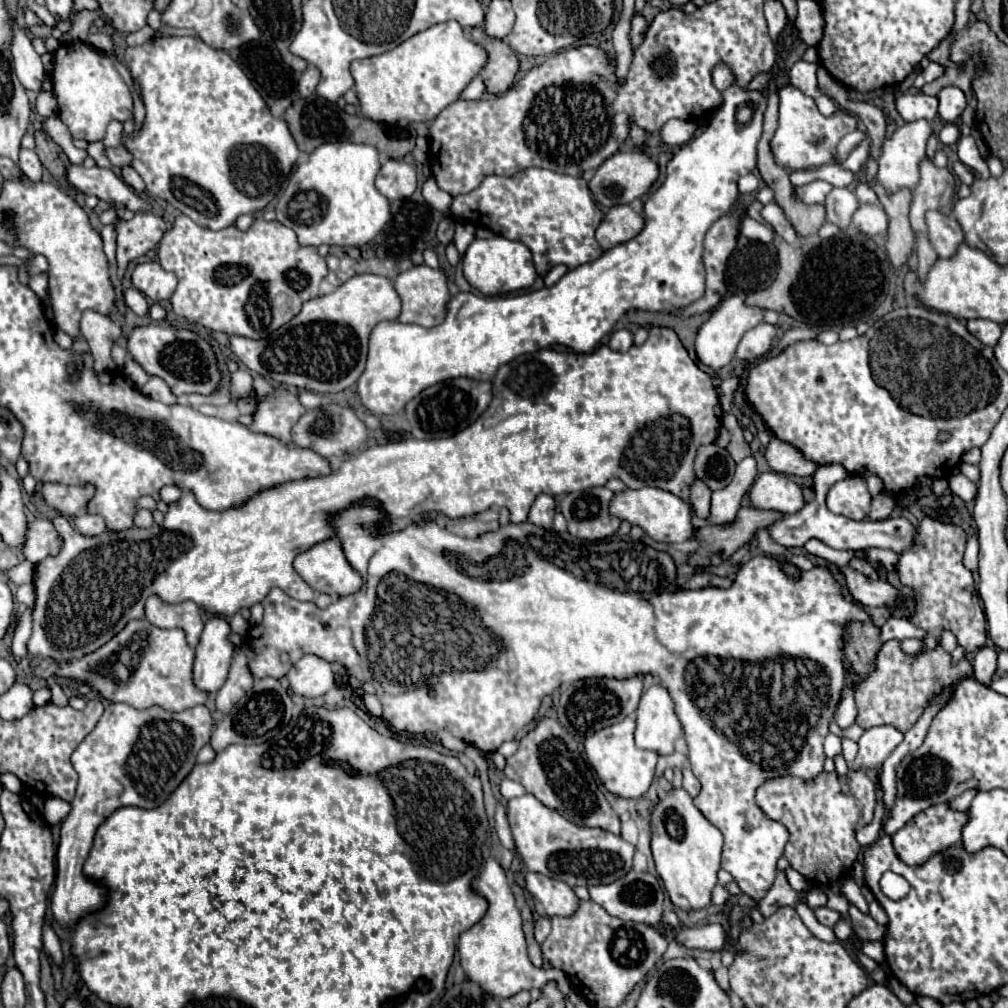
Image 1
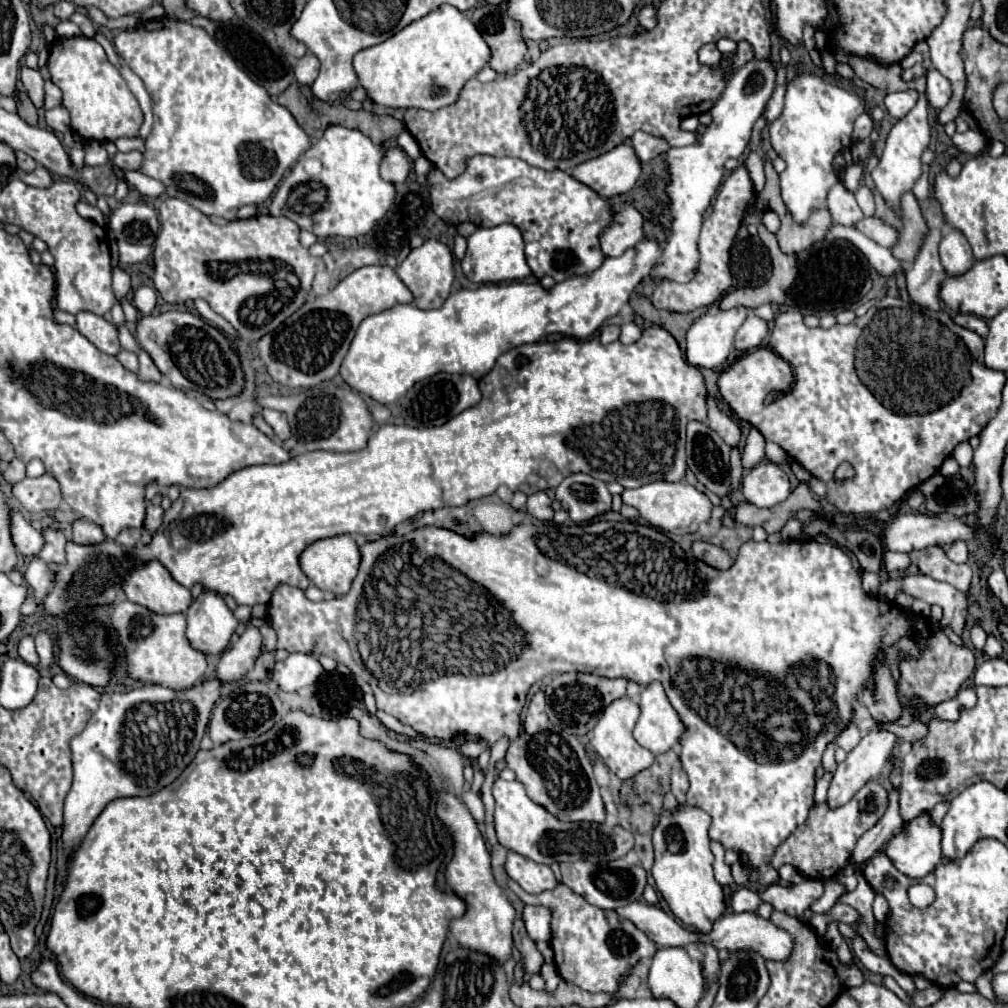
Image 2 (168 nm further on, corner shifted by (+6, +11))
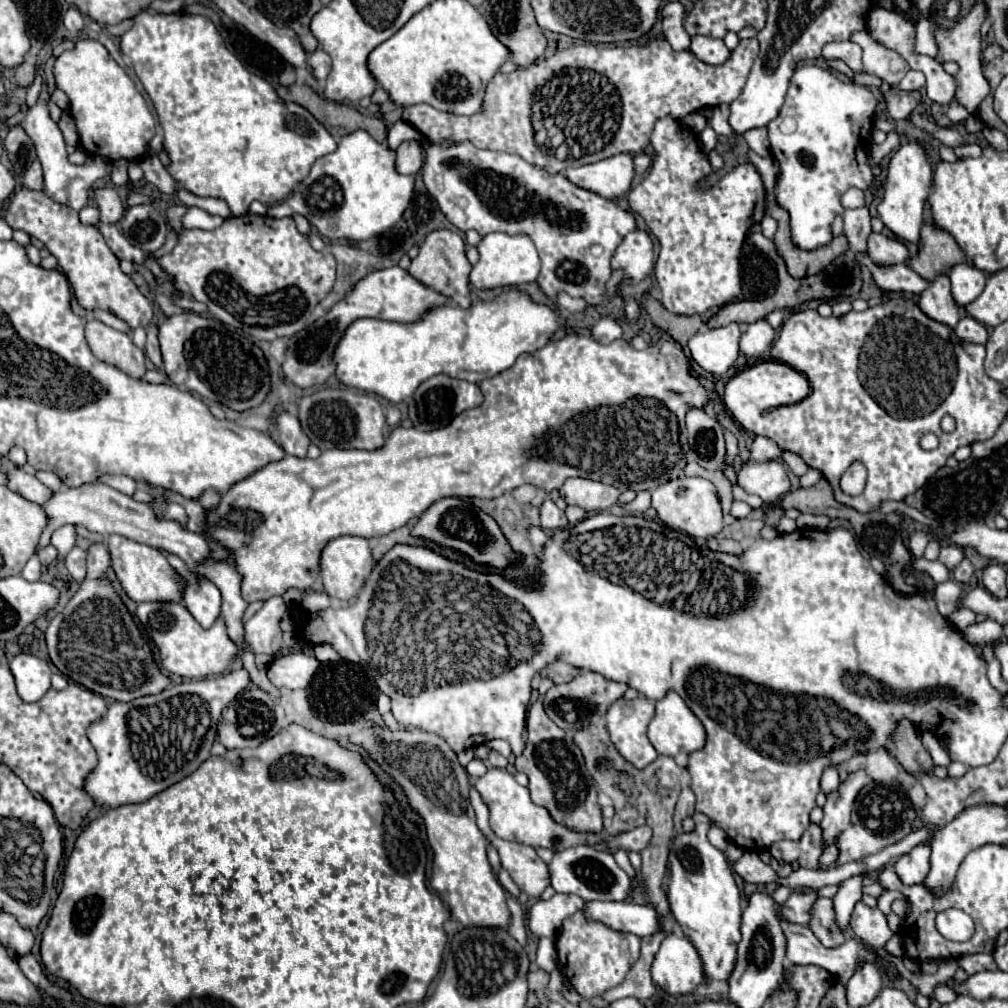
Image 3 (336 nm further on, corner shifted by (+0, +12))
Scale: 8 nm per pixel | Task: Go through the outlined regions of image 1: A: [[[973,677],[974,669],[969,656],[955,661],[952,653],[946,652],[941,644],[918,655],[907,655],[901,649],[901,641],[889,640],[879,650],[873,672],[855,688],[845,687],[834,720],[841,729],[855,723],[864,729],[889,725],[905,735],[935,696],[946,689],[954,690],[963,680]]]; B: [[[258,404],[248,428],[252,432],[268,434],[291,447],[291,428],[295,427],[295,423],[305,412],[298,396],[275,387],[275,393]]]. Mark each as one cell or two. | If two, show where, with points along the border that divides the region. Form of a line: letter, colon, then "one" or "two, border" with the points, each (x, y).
A: two, border (854, 688), (853, 698), (857, 711), (856, 722)
B: one

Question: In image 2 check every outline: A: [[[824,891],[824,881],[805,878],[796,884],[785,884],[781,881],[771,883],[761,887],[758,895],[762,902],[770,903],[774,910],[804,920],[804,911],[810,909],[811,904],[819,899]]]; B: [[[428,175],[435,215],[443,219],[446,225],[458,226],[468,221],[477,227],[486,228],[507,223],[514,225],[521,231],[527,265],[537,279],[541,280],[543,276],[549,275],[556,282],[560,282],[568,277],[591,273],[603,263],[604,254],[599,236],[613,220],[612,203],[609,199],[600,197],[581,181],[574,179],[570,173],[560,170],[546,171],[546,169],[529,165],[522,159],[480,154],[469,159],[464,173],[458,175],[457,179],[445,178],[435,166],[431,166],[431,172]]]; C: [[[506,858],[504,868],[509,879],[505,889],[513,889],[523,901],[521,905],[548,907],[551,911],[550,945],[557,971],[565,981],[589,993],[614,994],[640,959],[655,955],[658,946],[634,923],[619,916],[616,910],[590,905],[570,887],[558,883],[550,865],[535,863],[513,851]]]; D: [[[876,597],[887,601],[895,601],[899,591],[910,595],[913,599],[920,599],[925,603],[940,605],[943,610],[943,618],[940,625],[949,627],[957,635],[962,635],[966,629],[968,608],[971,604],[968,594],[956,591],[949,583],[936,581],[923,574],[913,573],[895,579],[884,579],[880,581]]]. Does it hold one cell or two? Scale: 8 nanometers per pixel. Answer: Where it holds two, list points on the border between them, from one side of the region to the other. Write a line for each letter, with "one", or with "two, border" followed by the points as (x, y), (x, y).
A: one
B: one
C: two, border (509, 878), (512, 878), (524, 890), (533, 894), (543, 890), (550, 890), (558, 884)
D: one

